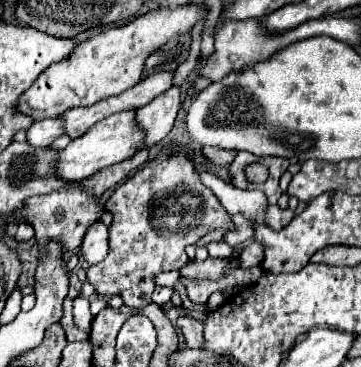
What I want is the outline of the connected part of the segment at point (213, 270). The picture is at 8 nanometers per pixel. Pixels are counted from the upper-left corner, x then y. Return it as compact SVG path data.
M191 259L187 265L183 265L179 269L179 275L189 279L189 281L199 281L199 279L219 279L225 271L225 265L231 263L231 267L237 267L237 259L227 259L227 261L219 261L219 259L205 259L205 261L197 261Z

